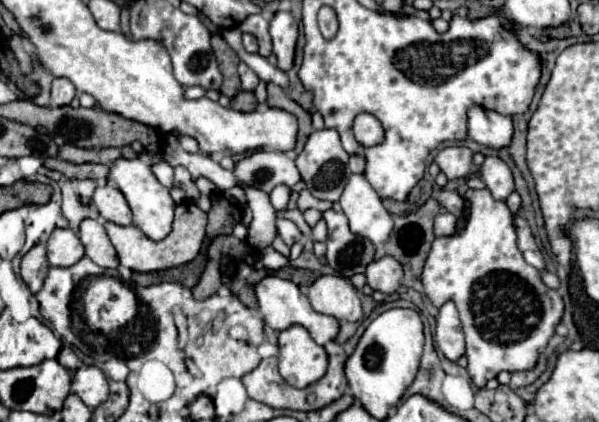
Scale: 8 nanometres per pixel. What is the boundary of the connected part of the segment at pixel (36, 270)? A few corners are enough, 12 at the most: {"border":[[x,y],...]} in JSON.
{"border":[[37,244],[21,260],[21,278],[37,294],[49,262],[45,244]]}

